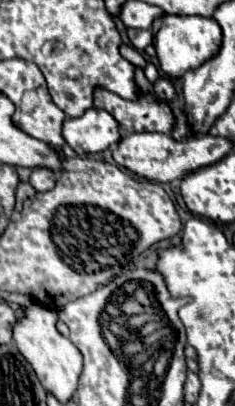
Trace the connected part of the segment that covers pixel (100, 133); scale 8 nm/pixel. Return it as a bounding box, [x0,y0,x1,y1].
[62,108,122,154]

